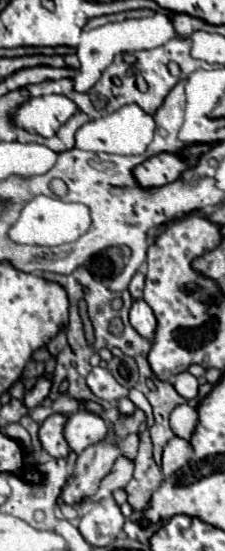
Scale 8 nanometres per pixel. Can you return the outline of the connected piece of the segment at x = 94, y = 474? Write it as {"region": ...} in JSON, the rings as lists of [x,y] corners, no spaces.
{"region":[[[111,433],[107,435],[105,441],[85,449],[77,459],[75,471],[67,487],[63,489],[61,501],[71,507],[79,507],[85,499],[89,499],[97,491],[101,479],[111,471],[119,455],[121,455],[121,449],[115,445]]]}

